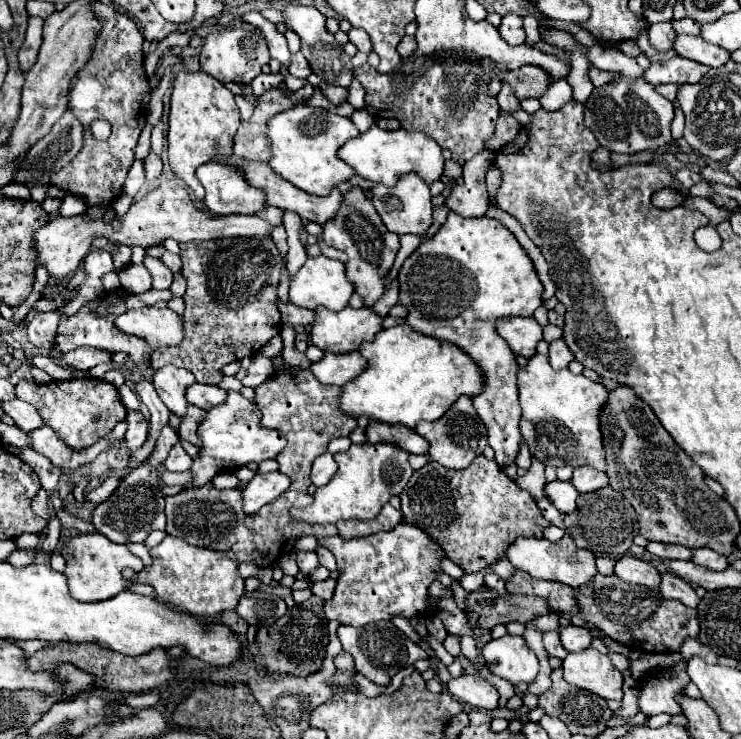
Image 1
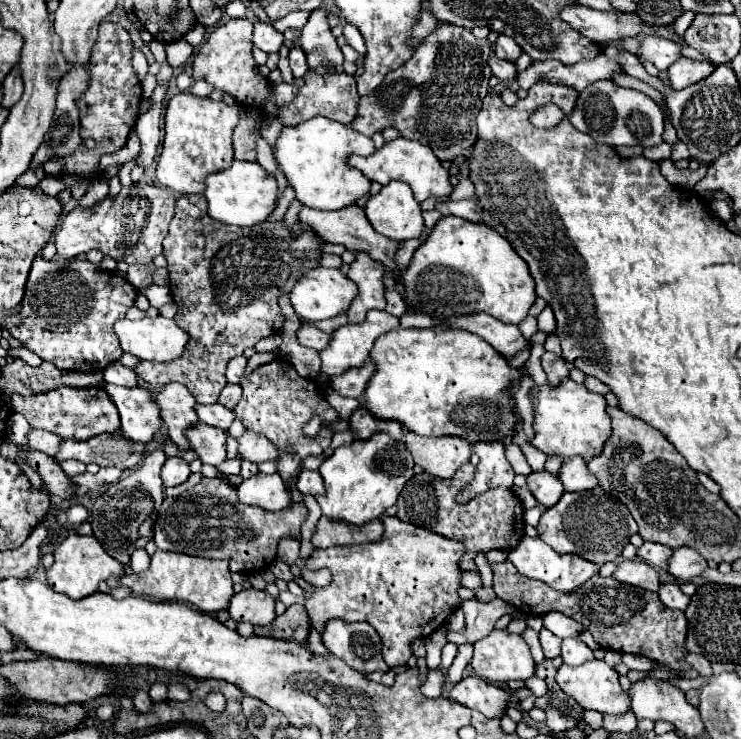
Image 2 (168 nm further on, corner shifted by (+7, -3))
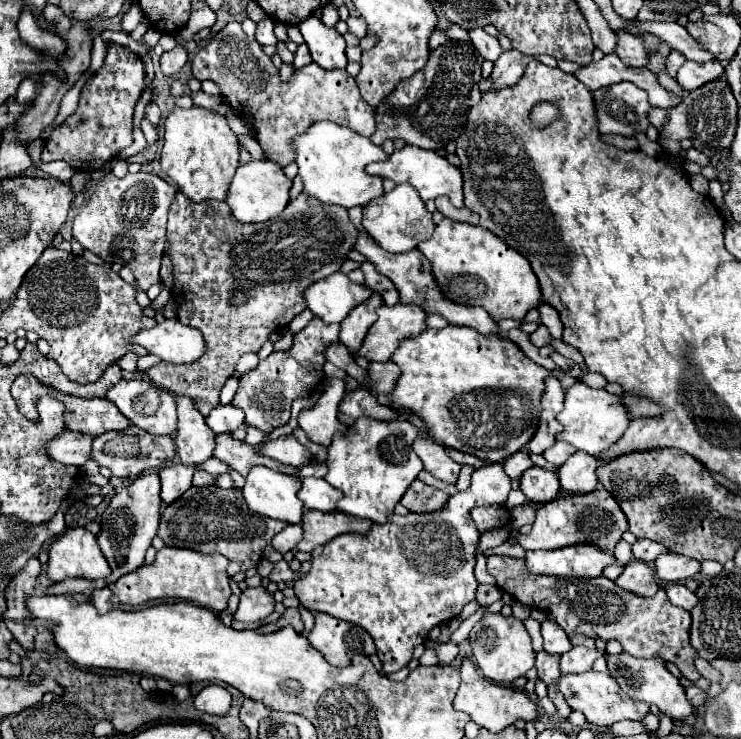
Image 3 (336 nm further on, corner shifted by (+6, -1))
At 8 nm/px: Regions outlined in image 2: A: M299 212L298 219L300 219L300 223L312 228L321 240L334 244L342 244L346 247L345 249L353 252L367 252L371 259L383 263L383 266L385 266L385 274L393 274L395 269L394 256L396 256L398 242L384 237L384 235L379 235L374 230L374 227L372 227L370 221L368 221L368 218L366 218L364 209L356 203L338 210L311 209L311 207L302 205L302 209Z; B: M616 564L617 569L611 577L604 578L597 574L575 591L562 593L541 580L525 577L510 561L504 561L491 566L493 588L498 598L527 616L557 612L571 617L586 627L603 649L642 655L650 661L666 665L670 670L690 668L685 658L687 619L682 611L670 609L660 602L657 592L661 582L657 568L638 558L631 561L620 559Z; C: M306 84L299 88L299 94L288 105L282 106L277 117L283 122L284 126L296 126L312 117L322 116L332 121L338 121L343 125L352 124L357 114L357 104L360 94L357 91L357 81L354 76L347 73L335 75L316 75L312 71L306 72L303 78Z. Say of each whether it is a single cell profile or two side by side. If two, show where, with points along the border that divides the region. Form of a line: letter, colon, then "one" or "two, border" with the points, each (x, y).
A: one
B: two, border (611, 577), (621, 582), (656, 592)
C: one

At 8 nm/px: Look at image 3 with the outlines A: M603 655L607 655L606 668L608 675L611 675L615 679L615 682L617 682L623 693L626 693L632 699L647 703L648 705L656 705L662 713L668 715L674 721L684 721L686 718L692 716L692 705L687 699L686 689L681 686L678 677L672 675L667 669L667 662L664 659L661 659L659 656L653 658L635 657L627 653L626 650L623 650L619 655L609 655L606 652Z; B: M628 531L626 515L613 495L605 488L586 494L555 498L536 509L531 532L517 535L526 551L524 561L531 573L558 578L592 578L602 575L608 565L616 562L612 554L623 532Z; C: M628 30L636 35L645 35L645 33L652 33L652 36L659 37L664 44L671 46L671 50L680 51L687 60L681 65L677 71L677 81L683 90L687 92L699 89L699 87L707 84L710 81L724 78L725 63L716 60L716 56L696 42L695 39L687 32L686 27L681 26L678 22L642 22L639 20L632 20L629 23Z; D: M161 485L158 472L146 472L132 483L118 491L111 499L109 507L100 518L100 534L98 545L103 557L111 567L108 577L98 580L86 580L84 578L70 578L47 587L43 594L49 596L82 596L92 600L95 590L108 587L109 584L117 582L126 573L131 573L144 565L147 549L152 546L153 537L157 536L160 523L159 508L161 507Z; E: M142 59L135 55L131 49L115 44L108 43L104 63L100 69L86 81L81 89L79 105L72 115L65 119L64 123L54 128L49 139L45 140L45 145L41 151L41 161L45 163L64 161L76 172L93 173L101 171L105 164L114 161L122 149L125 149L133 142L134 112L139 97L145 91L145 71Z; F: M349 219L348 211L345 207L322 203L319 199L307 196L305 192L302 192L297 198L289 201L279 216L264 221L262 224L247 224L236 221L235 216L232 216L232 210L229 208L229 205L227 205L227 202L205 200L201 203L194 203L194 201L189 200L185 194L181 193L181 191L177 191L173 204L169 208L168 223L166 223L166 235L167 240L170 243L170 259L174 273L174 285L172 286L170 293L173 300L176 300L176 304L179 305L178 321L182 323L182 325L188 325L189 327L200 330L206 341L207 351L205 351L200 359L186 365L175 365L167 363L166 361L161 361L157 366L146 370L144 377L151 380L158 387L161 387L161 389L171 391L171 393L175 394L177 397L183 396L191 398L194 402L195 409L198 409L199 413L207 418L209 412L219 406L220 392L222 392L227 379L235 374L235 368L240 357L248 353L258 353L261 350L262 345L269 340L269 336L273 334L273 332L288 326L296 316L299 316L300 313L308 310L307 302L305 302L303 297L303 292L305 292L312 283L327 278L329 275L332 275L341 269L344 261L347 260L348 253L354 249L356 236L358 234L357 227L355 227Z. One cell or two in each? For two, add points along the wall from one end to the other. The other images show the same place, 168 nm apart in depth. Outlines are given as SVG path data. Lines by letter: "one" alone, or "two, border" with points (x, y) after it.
A: one
B: two, border (526, 551), (556, 548), (567, 544), (592, 543), (611, 552)
C: two, border (687, 60), (695, 60), (701, 63), (707, 60), (715, 60)
D: one
E: one
F: one

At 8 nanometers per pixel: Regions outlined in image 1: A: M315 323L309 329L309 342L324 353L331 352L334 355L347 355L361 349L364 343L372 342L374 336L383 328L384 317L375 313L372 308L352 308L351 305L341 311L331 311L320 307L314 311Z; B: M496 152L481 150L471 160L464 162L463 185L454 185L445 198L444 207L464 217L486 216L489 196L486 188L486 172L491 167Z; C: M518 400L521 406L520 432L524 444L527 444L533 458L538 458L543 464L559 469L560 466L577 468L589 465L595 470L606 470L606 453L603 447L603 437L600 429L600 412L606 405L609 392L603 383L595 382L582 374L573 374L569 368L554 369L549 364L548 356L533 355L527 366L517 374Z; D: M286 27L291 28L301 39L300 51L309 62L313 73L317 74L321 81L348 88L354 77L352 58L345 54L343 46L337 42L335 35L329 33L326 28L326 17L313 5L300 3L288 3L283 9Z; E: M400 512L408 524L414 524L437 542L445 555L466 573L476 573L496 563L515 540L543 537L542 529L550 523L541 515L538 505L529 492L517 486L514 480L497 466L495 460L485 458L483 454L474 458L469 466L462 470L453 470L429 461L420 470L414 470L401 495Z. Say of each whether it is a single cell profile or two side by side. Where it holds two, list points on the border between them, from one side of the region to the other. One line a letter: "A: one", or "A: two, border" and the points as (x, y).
A: one
B: one
C: one
D: one
E: one

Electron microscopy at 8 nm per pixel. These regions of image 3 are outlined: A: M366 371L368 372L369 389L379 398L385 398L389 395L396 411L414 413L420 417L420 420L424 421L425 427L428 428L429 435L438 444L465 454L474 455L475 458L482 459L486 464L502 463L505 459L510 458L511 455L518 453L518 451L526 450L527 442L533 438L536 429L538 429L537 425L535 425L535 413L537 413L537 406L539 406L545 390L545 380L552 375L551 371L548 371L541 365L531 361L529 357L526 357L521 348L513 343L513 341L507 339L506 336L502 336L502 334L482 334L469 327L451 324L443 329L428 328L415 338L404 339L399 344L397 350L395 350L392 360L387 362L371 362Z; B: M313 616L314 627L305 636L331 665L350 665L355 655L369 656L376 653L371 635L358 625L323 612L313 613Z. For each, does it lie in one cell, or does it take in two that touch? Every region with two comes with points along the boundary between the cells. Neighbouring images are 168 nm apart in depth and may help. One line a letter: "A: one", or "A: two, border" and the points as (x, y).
A: two, border (391, 360), (400, 368), (400, 373), (390, 394)
B: one

